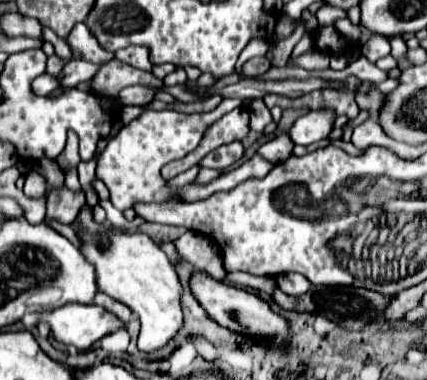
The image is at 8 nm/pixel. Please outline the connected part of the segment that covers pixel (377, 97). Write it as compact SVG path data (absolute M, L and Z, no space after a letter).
M361 82L359 88L355 90L355 102L359 104L361 110L369 112L369 118L379 120L379 114L387 102L387 94L377 90L373 82Z

